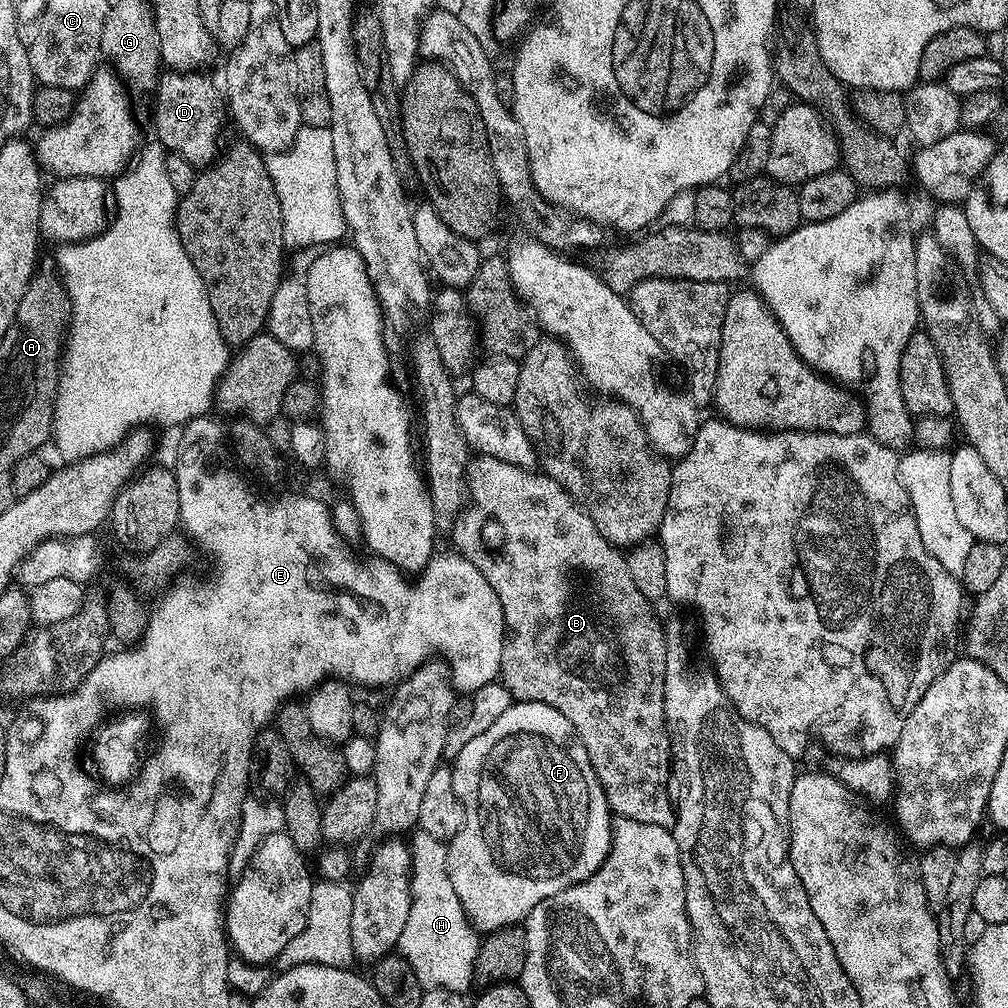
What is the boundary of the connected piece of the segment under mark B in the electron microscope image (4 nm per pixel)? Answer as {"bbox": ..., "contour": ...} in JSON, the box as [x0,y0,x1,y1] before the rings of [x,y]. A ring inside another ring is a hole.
{"bbox":[458,458,676,829],"contour":[[[480,458],[471,465],[470,468],[470,508],[472,504],[472,513],[469,514],[468,528],[472,532],[464,532],[461,534],[458,544],[459,555],[465,556],[474,566],[478,566],[478,570],[482,574],[482,578],[486,578],[486,582],[490,582],[490,586],[494,586],[494,594],[498,594],[498,602],[502,602],[502,614],[504,615],[504,626],[506,635],[504,637],[504,649],[502,650],[502,662],[500,663],[499,679],[508,688],[509,694],[512,695],[513,701],[525,704],[526,702],[542,702],[546,706],[554,706],[554,710],[558,710],[558,714],[562,714],[574,726],[577,738],[582,742],[582,746],[586,750],[586,754],[590,758],[590,766],[594,770],[594,774],[598,778],[598,782],[604,787],[604,793],[608,799],[609,809],[616,816],[625,816],[634,822],[644,822],[650,826],[660,826],[662,828],[671,829],[676,823],[676,813],[674,811],[674,800],[668,797],[668,764],[670,768],[670,757],[672,756],[672,741],[668,731],[668,722],[664,719],[664,679],[666,678],[666,638],[664,637],[665,625],[660,624],[660,620],[656,617],[653,601],[647,600],[642,594],[642,590],[638,590],[638,586],[634,586],[634,578],[630,578],[630,570],[625,553],[619,547],[613,544],[601,534],[598,526],[594,526],[594,522],[588,513],[573,500],[572,496],[559,484],[557,480],[551,480],[549,476],[537,474],[527,468],[519,468],[510,462],[502,462],[501,460],[490,460]]]}

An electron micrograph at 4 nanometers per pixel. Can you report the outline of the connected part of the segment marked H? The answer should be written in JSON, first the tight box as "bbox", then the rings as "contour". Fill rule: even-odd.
{"bbox":[397,829,480,995],"contour":[[[417,829],[410,838],[412,882],[410,916],[406,920],[406,929],[399,938],[397,951],[410,962],[418,982],[426,990],[444,989],[463,995],[474,984],[477,952],[480,950],[480,936],[465,914],[461,900],[453,888],[448,876],[448,849],[445,841],[438,840]]]}

